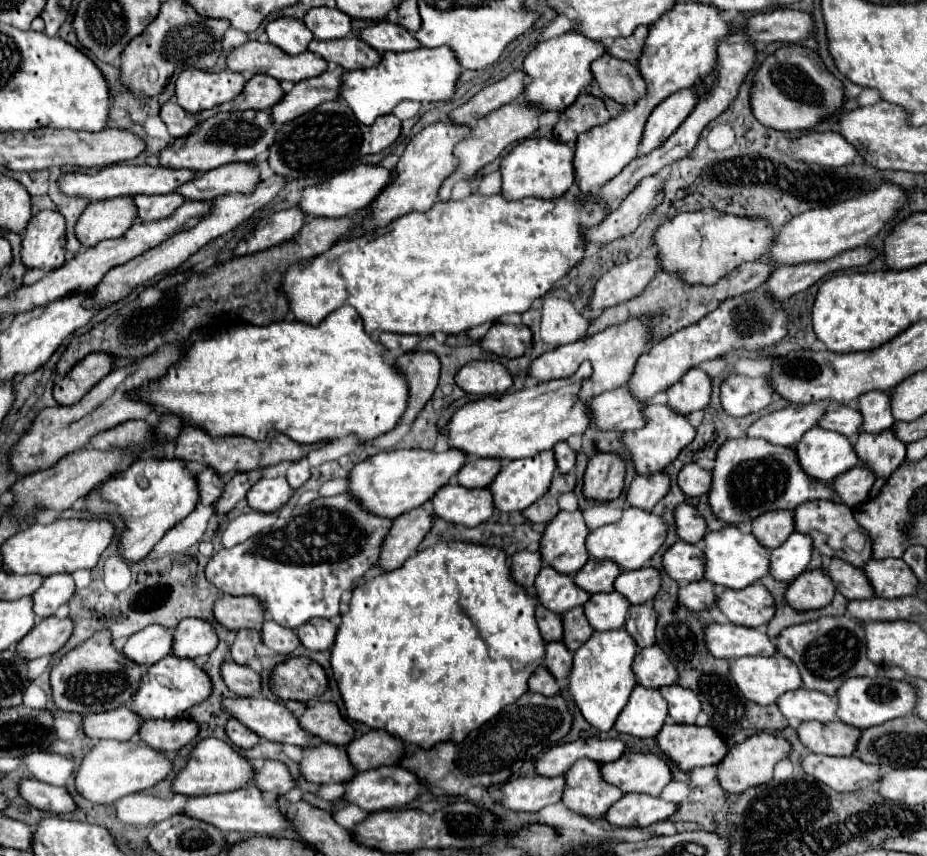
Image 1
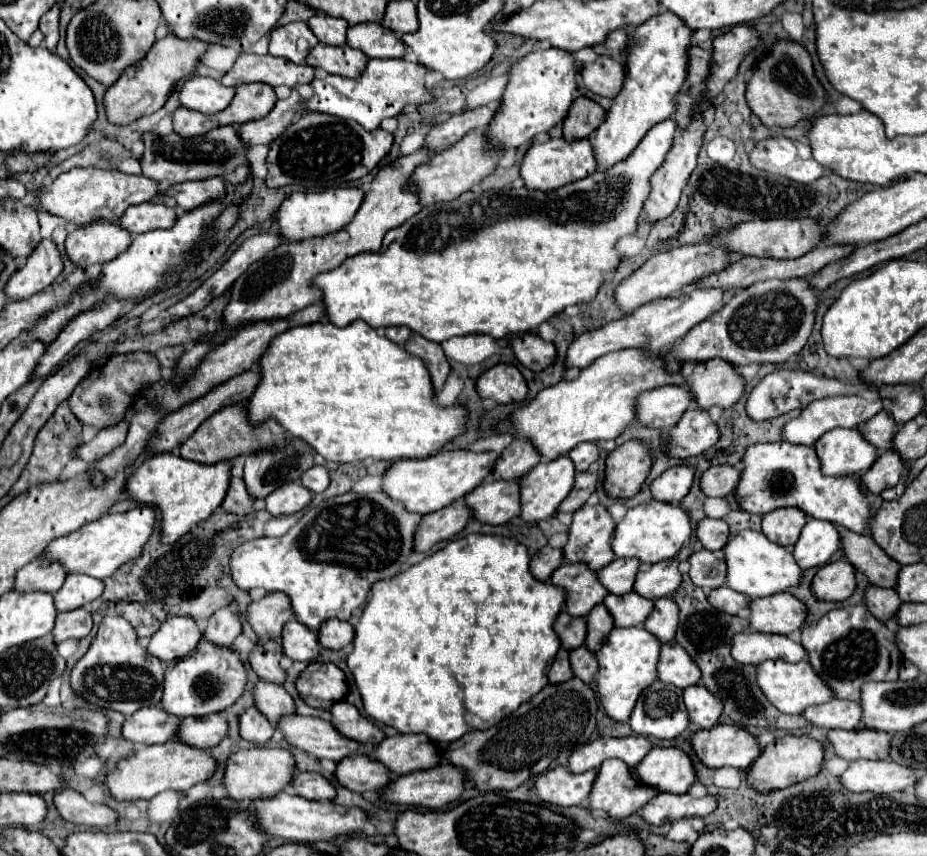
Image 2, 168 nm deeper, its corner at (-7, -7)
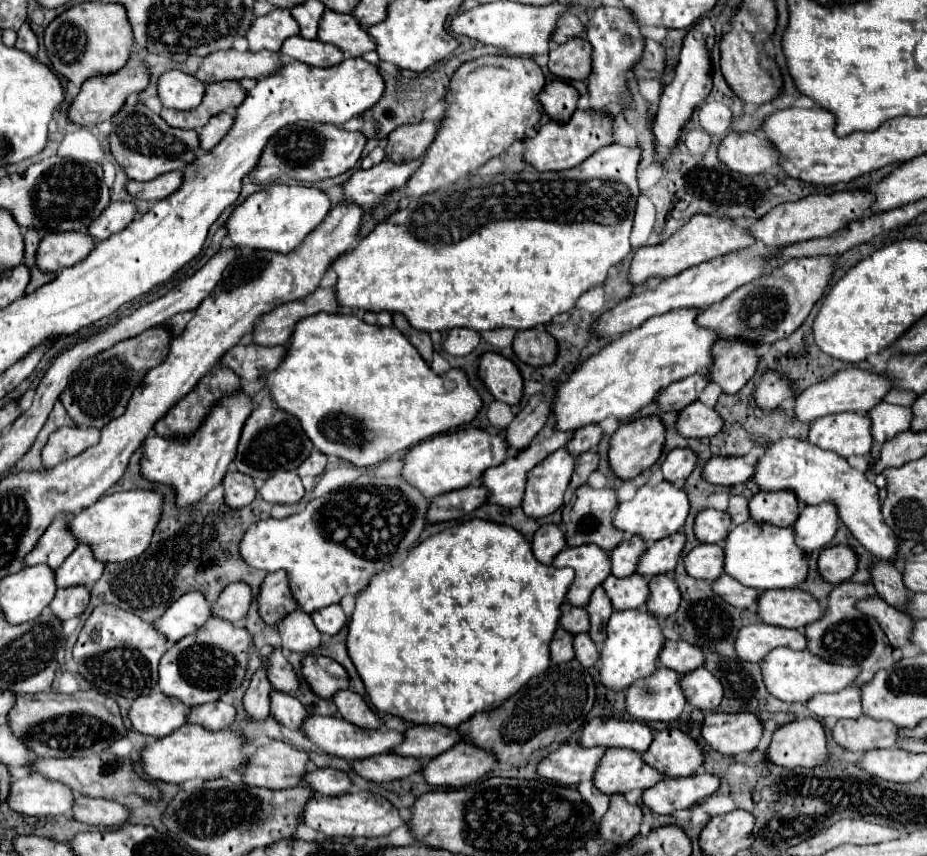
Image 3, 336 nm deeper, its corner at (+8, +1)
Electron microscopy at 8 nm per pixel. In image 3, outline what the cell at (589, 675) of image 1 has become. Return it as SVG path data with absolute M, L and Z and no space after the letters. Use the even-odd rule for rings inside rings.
M631 609L631 611L617 611L611 615L607 623L607 639L605 645L599 653L599 679L601 685L611 689L611 691L623 691L627 689L637 677L645 677L647 671L649 675L657 667L657 655L665 643L665 637L659 631L659 621L649 615L647 611Z

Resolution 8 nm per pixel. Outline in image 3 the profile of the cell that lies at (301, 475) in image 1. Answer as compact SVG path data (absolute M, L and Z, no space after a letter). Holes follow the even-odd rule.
M313 451L313 455L309 455L309 459L305 459L305 463L301 463L301 467L297 469L297 475L299 477L319 477L323 471L325 471L325 465L327 465L327 457L319 451Z

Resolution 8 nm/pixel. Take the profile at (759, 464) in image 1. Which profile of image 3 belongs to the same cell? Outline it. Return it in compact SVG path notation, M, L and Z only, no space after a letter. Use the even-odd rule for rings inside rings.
M783 437L775 443L765 445L765 453L755 463L753 477L747 483L755 485L759 491L793 491L799 505L819 505L833 503L839 521L853 533L853 537L879 559L893 559L899 549L899 541L893 531L883 523L877 487L865 477L865 473L853 469L837 453L829 453L809 441Z

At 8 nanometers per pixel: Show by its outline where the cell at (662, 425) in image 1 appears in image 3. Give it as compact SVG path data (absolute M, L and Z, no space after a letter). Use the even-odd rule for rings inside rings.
M701 401L689 403L677 415L677 433L685 439L703 439L721 431L723 421L715 409L705 407Z

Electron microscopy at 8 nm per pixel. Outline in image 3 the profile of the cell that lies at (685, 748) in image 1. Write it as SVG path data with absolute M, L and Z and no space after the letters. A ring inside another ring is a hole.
M709 713L703 721L701 735L713 751L721 755L739 755L757 747L763 725L753 713Z

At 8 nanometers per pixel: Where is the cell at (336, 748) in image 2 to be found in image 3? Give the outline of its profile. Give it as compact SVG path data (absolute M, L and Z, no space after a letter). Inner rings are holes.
M309 715L305 719L305 723L301 723L301 733L303 737L307 737L313 745L317 745L319 749L335 755L335 757L343 757L347 761L353 761L353 759L365 759L365 757L371 757L371 755L379 755L379 753L385 753L389 749L393 749L395 745L399 745L403 741L403 733L397 733L397 731L367 731L367 729L361 729L361 727L355 727L351 723L347 723L345 719L341 717L323 717L323 715Z

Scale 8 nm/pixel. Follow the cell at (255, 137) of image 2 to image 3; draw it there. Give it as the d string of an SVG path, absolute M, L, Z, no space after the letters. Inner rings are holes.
M221 113L221 115L215 115L213 119L209 119L209 123L199 131L201 147L213 149L229 133L229 127L233 127L233 115L231 113Z

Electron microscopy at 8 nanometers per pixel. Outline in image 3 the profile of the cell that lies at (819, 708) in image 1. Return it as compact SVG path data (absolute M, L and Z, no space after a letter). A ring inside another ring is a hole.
M847 687L837 693L815 695L807 701L807 709L819 719L835 717L835 719L857 719L861 717L861 697L857 687Z

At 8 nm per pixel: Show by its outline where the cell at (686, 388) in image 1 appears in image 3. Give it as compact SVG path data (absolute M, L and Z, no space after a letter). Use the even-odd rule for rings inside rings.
M719 339L711 347L711 365L707 369L709 381L717 383L723 393L737 393L755 373L757 353L755 345L735 341L735 339Z

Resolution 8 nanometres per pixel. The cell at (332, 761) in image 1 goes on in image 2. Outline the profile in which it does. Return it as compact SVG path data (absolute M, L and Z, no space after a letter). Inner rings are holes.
M356 755L342 759L336 769L338 783L364 793L364 791L382 791L392 781L392 771L380 761L372 761L366 755Z

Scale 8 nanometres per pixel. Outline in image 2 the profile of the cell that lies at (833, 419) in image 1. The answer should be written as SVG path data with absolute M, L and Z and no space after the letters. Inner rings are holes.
M884 409L872 421L864 423L864 427L860 427L860 431L878 449L892 449L892 439L898 433L898 423Z

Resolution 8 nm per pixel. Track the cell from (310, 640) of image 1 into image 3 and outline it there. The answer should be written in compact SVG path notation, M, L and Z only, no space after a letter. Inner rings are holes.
M339 605L333 607L323 607L321 611L315 611L311 615L315 627L323 633L323 635L337 635L343 627L345 627L345 613L341 611Z

